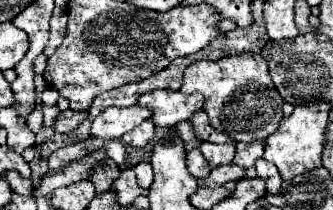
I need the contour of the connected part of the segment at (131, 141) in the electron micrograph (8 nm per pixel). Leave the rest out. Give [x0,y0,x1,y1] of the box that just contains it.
[121,120,157,148]

